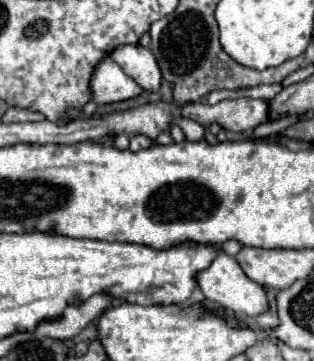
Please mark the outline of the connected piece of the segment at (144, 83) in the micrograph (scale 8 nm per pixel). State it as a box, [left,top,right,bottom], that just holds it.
[111,45,161,91]

